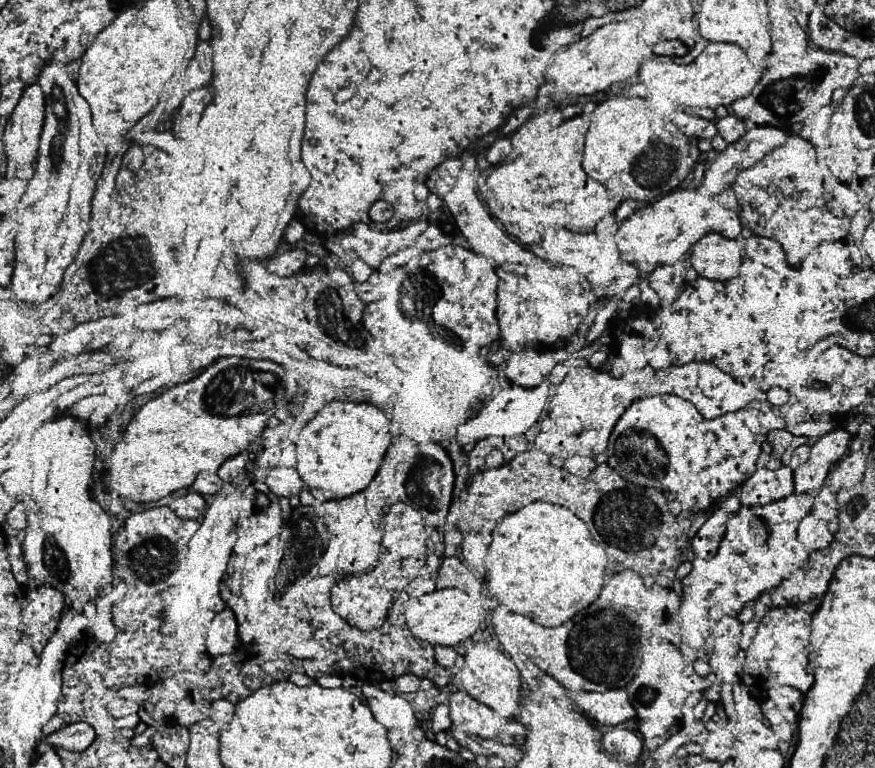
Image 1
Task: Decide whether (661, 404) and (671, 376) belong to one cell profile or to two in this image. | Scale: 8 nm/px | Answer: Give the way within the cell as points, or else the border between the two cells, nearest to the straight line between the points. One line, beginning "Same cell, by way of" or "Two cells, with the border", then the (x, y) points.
Two cells, with the border (613, 430), (623, 412), (633, 402), (657, 394), (675, 394), (679, 398), (692, 402), (703, 418), (707, 420), (715, 418)

